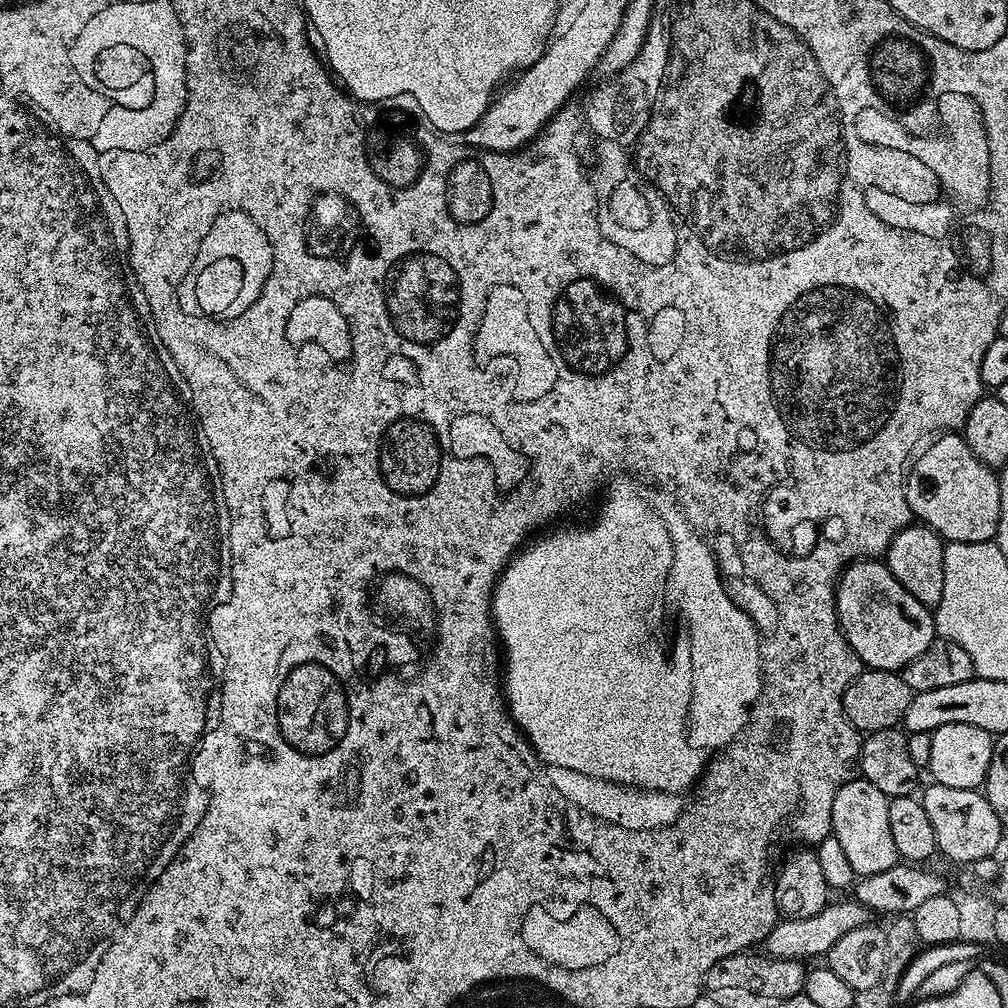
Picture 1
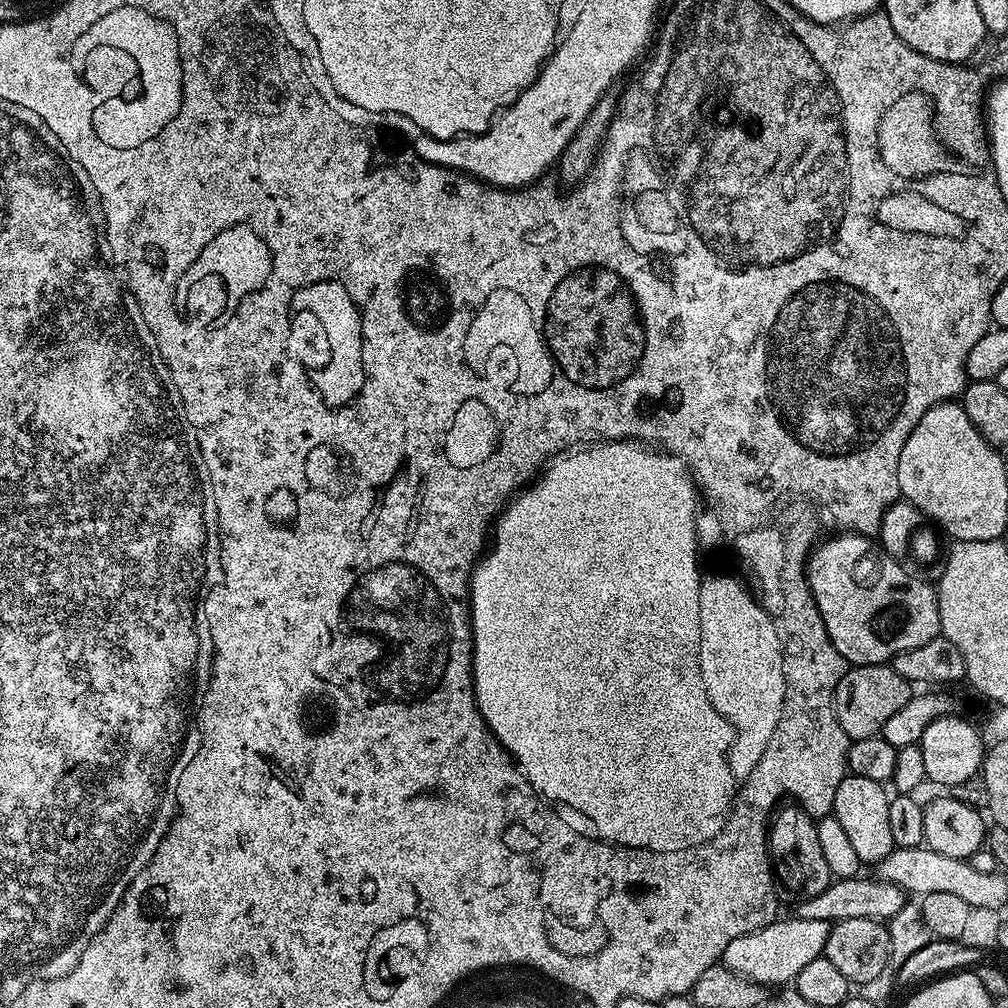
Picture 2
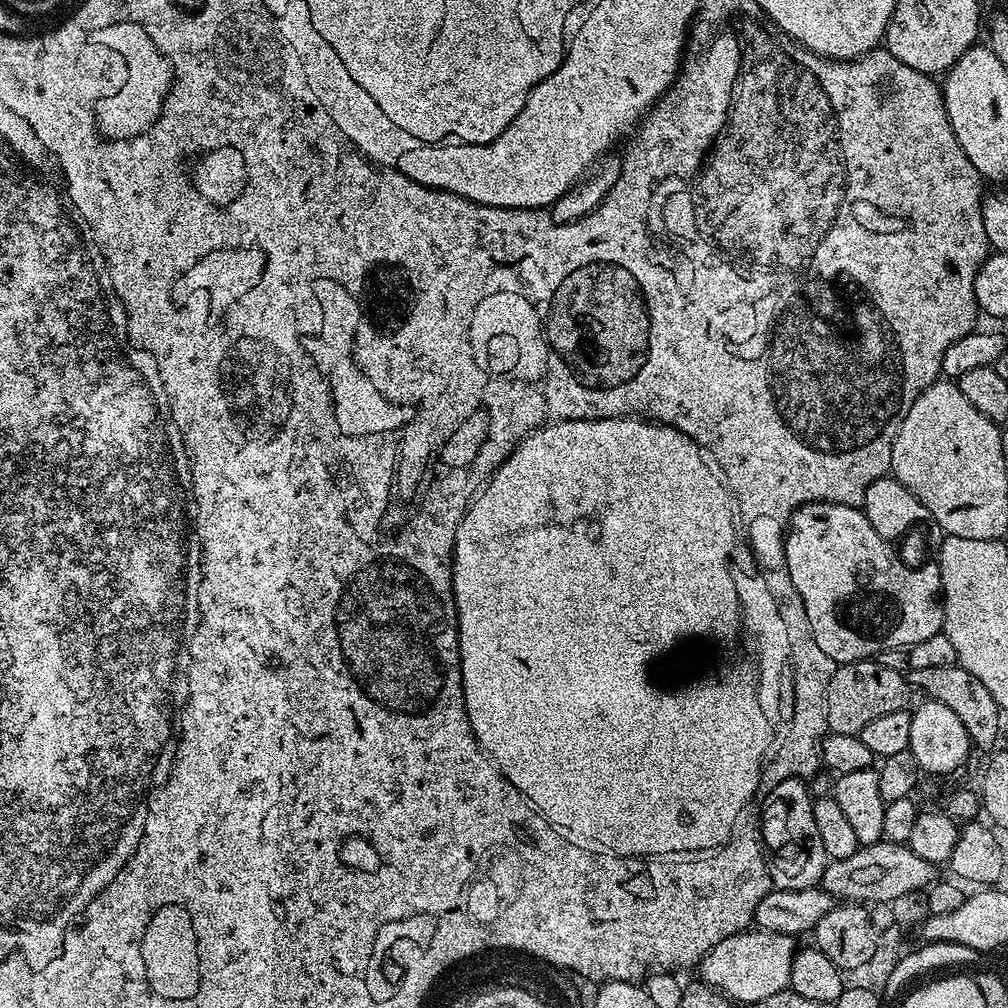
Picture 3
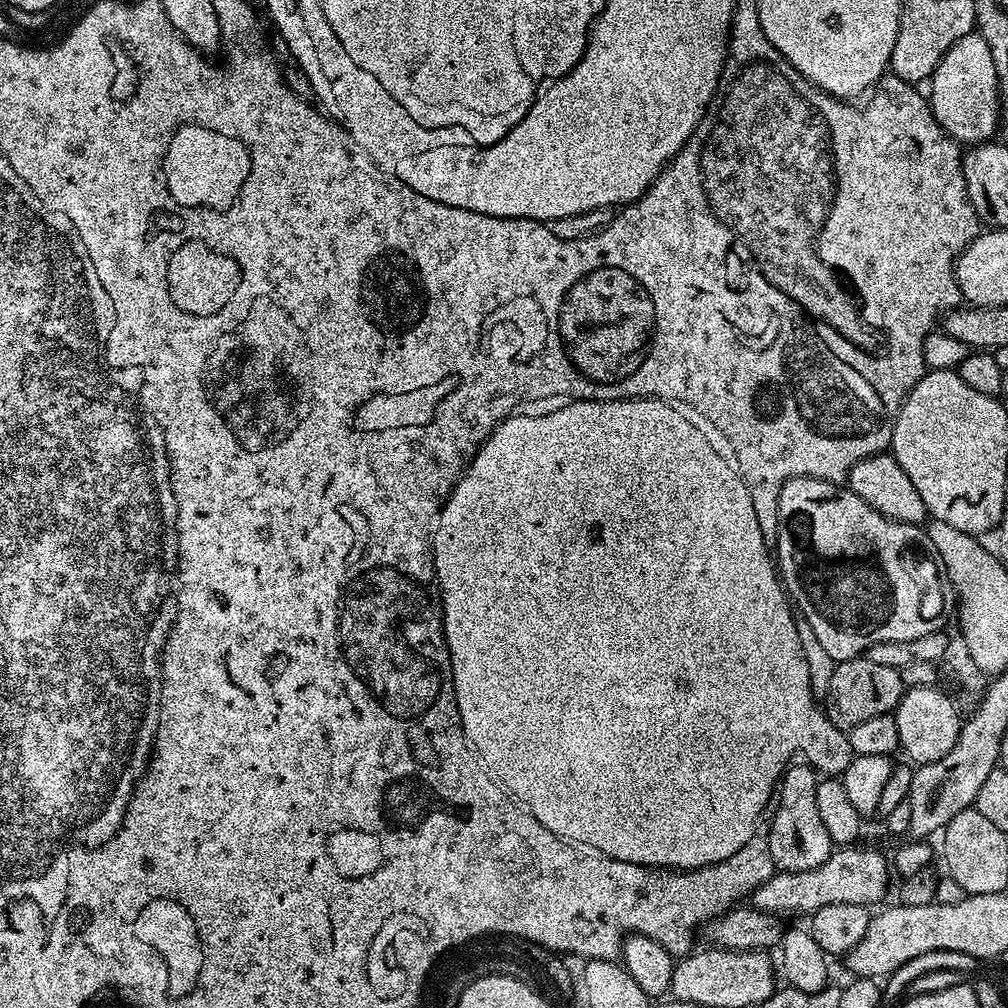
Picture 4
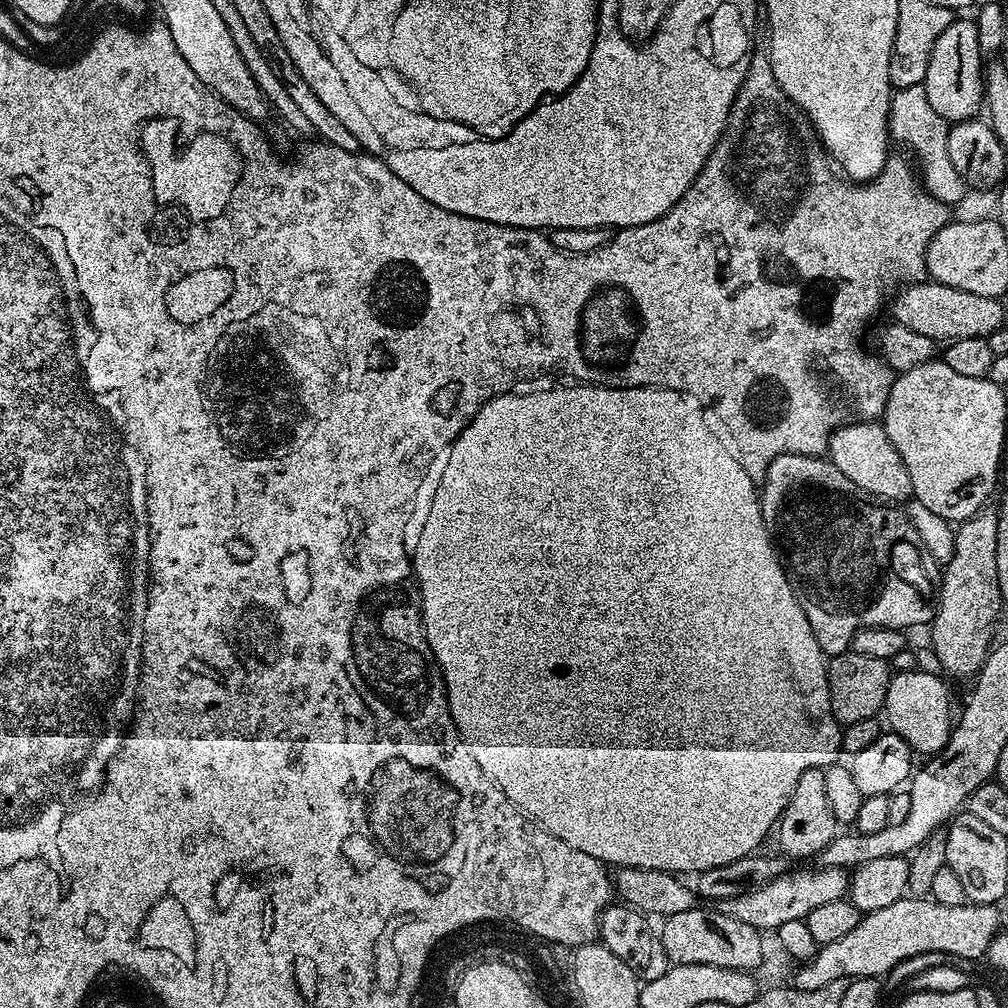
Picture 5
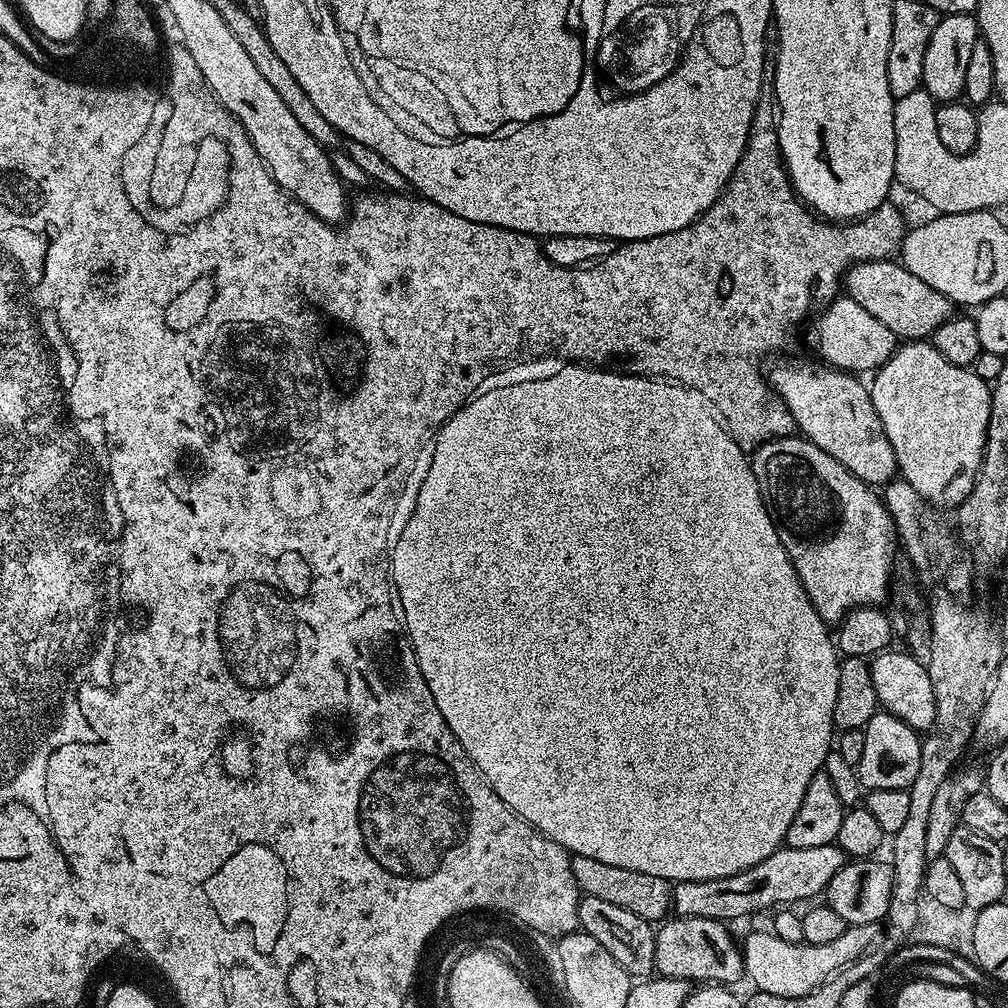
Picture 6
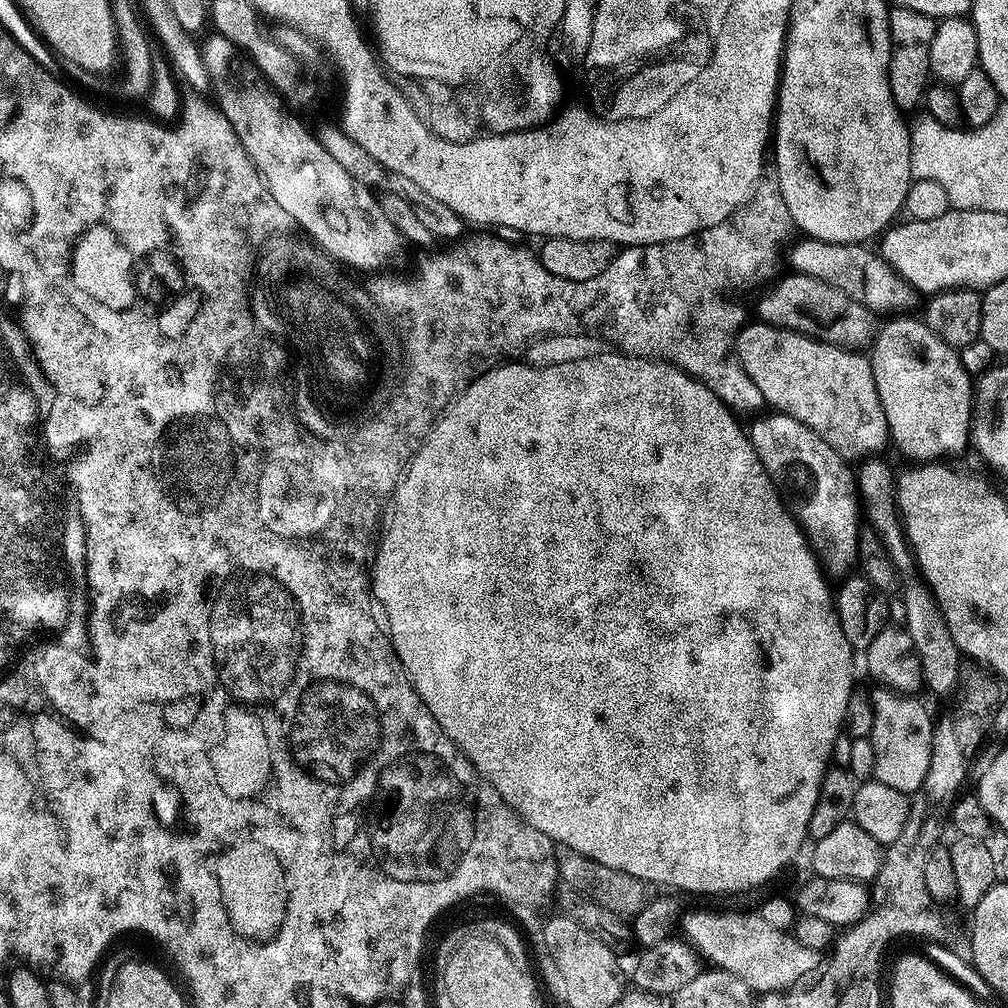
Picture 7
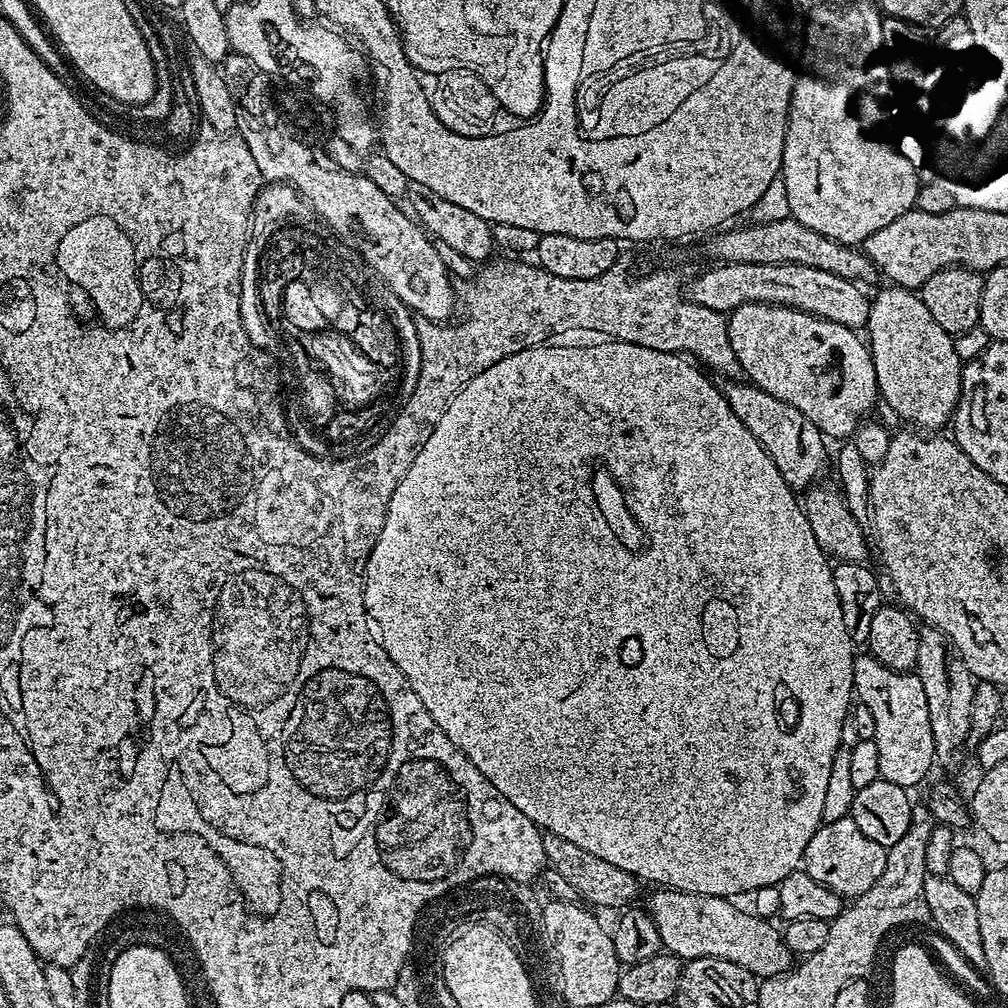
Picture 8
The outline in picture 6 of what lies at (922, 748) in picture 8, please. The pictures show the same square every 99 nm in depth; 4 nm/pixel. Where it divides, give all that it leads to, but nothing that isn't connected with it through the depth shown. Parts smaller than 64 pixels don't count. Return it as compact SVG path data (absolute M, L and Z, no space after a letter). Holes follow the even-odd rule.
M878 710L862 729L866 743L862 746L862 758L855 765L857 778L864 790L902 790L912 787L918 778L918 766L922 762L921 733L916 732L889 712Z

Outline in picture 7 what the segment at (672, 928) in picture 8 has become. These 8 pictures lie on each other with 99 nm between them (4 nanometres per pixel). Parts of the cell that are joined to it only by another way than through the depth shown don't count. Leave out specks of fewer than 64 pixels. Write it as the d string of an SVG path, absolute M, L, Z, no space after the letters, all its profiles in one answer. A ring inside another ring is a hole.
M689 911L683 917L683 935L701 953L705 952L713 960L717 969L734 974L734 978L742 978L746 986L752 989L753 993L763 994L766 992L783 992L799 985L803 976L808 976L812 971L815 973L821 967L821 953L810 950L798 942L791 931L778 930L777 927L770 926L765 918L753 912L692 912Z

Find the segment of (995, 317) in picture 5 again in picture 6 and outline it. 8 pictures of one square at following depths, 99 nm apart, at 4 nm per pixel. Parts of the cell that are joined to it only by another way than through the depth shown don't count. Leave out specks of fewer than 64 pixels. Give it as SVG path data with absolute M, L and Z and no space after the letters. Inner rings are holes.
M895 259L863 260L861 264L853 264L848 269L843 281L846 294L858 306L863 306L869 314L874 314L882 326L887 326L901 341L924 340L931 337L942 322L952 319L954 305L946 294L938 294L938 290L930 290L922 278L910 274L903 263Z

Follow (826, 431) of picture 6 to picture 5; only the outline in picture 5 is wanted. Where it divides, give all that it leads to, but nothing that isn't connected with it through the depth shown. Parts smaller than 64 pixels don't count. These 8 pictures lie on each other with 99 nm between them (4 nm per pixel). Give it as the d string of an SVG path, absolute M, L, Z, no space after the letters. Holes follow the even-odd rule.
M857 422L845 424L843 428L832 434L828 441L828 452L834 466L850 478L853 489L868 498L875 498L880 502L907 501L912 496L910 474L906 474L906 466L894 450L894 442L886 434L883 423Z

